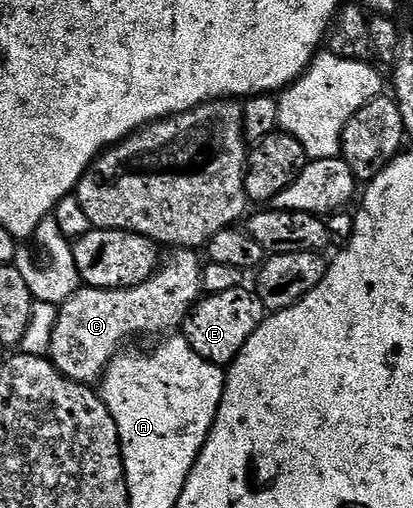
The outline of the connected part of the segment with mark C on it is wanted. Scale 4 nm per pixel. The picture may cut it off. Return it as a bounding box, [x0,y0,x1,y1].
[48,248,204,386]

